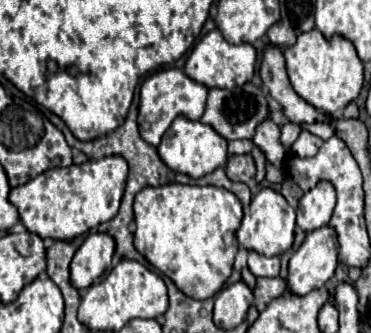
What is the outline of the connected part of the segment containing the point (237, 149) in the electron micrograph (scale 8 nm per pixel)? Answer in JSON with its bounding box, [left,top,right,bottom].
[228,140,254,154]

